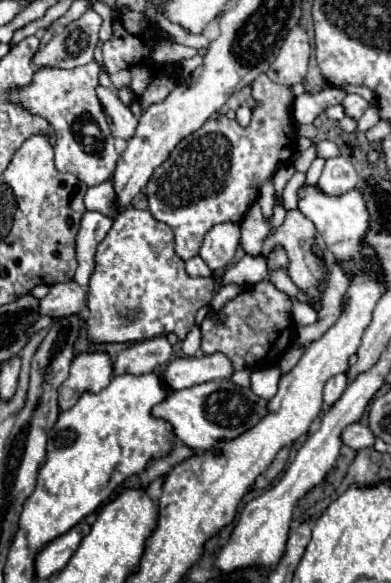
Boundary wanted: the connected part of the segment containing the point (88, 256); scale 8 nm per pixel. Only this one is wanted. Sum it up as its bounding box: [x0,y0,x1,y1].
[74,212,114,288]

